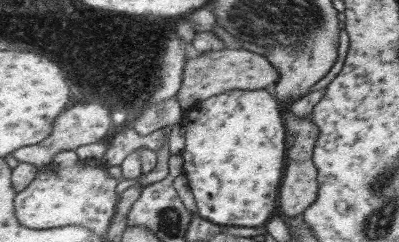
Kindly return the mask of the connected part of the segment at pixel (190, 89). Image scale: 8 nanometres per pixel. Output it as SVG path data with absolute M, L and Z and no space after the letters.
M226 47L221 51L201 54L191 51L187 56L182 89L176 97L181 106L188 108L234 90L272 90L279 80L278 69L265 54L258 55L240 47Z

